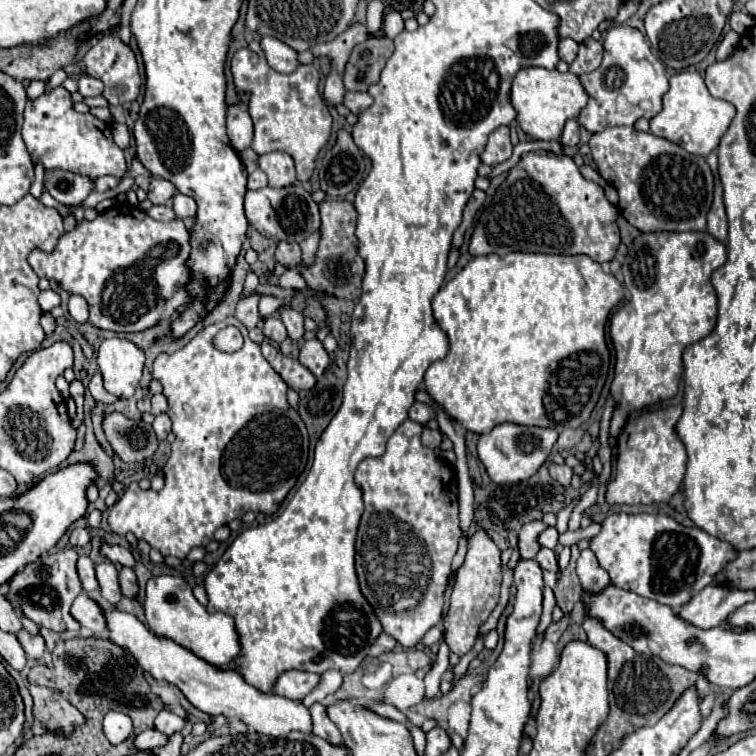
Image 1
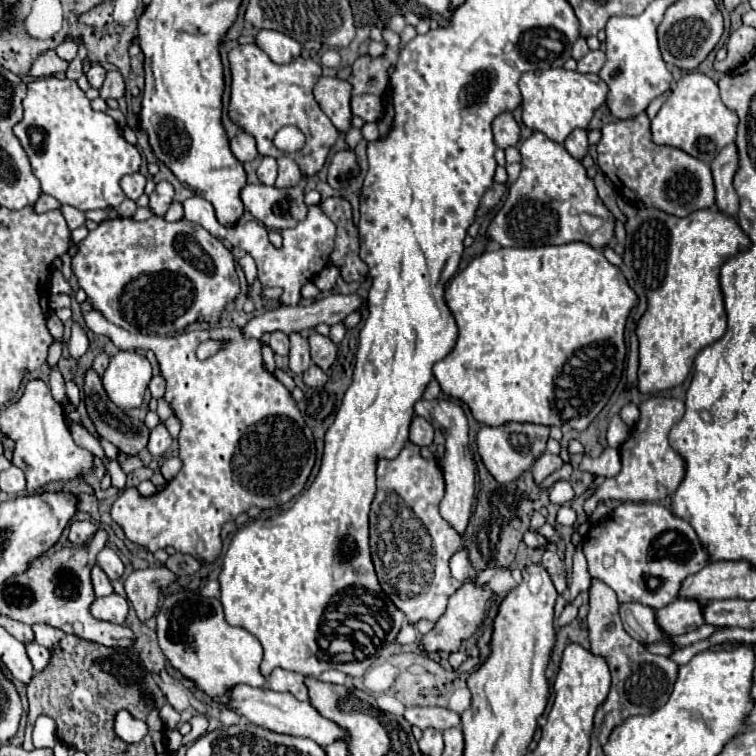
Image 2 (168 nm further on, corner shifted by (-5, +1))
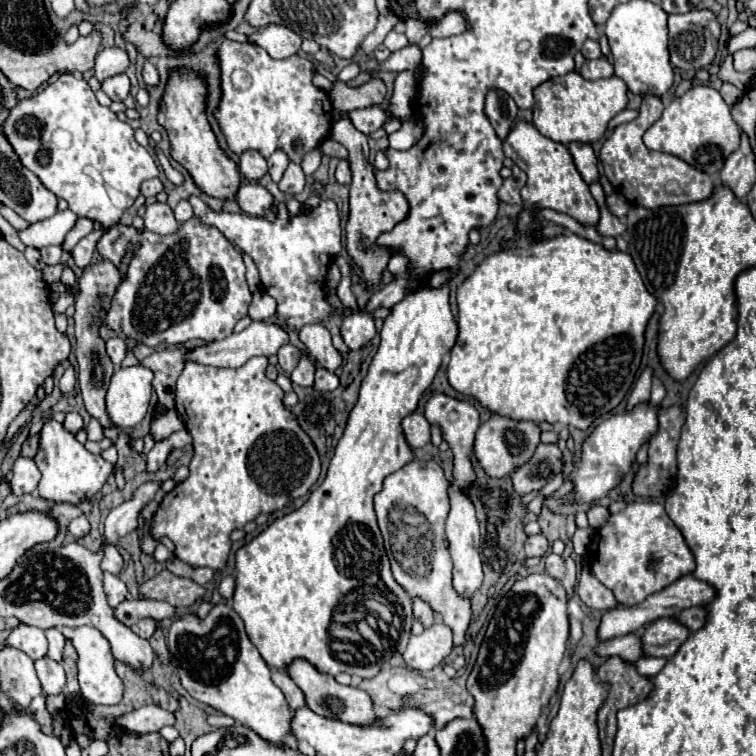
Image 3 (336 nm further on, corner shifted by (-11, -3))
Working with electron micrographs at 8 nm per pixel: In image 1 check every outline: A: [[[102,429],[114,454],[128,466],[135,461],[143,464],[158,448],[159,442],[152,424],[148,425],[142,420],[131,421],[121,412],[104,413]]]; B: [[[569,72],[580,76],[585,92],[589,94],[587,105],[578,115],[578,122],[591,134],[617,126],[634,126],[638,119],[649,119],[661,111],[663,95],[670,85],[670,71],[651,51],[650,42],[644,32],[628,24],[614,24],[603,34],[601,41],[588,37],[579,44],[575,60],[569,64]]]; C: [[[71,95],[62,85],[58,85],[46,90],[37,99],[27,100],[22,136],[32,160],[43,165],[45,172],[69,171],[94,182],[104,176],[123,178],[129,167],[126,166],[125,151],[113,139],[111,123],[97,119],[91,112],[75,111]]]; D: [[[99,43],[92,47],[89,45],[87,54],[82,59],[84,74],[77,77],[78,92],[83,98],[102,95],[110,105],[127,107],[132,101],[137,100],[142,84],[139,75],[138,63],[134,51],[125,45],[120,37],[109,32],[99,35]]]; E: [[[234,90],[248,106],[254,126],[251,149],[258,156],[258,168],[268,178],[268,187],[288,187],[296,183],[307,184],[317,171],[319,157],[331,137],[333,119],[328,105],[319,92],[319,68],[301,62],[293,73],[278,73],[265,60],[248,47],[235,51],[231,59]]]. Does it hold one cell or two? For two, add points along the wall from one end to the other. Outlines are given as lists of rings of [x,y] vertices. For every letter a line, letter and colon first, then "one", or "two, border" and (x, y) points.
A: one
B: two, border (601, 41), (603, 51), (600, 65), (589, 72), (579, 75)
C: one
D: two, border (84, 74), (96, 77), (103, 84), (102, 94)
E: two, border (258, 156), (273, 150), (286, 152), (294, 164), (297, 182)

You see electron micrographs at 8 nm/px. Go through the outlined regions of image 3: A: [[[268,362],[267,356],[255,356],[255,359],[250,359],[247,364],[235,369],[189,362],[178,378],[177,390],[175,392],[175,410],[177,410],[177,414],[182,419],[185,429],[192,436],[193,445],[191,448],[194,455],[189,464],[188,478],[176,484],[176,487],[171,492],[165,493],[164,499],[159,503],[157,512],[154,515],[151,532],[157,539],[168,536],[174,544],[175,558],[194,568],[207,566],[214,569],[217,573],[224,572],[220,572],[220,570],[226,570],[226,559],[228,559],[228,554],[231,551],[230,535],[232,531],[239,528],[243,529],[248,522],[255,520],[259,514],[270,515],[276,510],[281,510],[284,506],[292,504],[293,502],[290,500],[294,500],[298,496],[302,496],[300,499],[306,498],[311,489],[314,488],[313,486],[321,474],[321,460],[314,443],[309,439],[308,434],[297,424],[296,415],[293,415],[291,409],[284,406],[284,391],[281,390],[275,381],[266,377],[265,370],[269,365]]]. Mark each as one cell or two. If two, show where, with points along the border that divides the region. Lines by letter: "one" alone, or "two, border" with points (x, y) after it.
A: one

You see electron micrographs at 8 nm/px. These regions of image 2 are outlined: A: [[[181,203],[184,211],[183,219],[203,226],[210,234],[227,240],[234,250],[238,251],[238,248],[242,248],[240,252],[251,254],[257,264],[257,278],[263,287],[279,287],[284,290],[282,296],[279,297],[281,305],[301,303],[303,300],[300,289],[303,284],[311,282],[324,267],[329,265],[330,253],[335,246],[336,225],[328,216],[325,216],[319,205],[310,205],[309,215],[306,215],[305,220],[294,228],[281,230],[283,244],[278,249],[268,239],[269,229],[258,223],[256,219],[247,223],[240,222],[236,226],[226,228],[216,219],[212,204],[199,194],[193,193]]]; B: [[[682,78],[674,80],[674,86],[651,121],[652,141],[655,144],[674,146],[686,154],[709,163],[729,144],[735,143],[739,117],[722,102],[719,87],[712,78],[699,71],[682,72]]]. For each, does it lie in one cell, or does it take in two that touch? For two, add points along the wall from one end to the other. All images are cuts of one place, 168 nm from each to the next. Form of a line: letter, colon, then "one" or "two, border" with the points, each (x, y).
A: one
B: one

